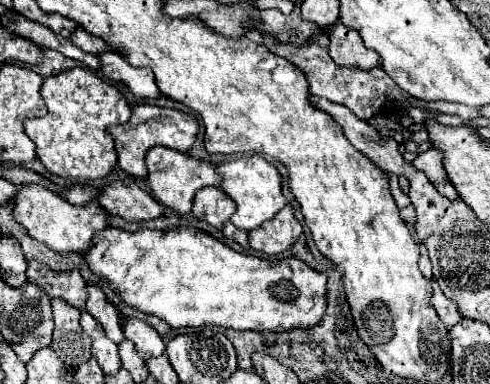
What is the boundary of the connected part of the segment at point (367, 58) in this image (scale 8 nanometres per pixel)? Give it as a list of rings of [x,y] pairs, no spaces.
[[[341,22],[335,24],[329,38],[329,54],[339,66],[359,66],[359,70],[371,70],[379,66],[379,54],[365,48],[359,34],[355,30],[347,30],[347,26]]]

